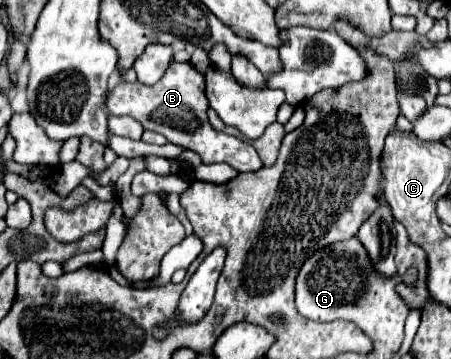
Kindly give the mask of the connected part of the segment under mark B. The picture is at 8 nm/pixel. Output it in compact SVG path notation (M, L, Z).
M173 62L165 76L153 84L145 86L141 82L121 82L115 86L107 100L109 114L113 116L131 116L143 124L145 130L155 130L163 134L169 142L195 150L203 164L227 162L239 172L259 170L263 166L259 154L249 142L243 142L225 132L217 132L207 120L207 96L205 96L205 76L199 74L191 64Z

